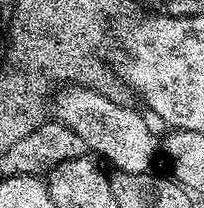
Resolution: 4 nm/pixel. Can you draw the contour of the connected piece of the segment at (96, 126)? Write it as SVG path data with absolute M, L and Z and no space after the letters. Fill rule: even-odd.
M70 85L60 89L58 94L53 100L54 117L58 121L65 123L73 132L76 132L77 136L80 136L82 142L87 146L88 151L95 153L98 157L103 156L109 160L113 163L112 167L115 170L145 174L152 169L153 136L146 120L137 111L127 108L127 105L120 102L111 101L103 93L99 93L87 86Z

